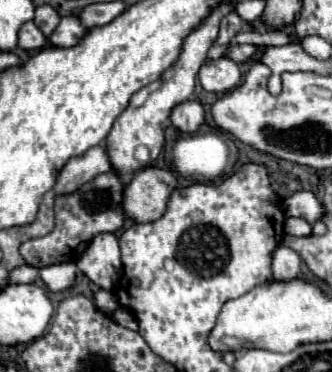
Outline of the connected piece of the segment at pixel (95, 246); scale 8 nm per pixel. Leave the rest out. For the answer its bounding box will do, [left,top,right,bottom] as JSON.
[78,234,122,290]

